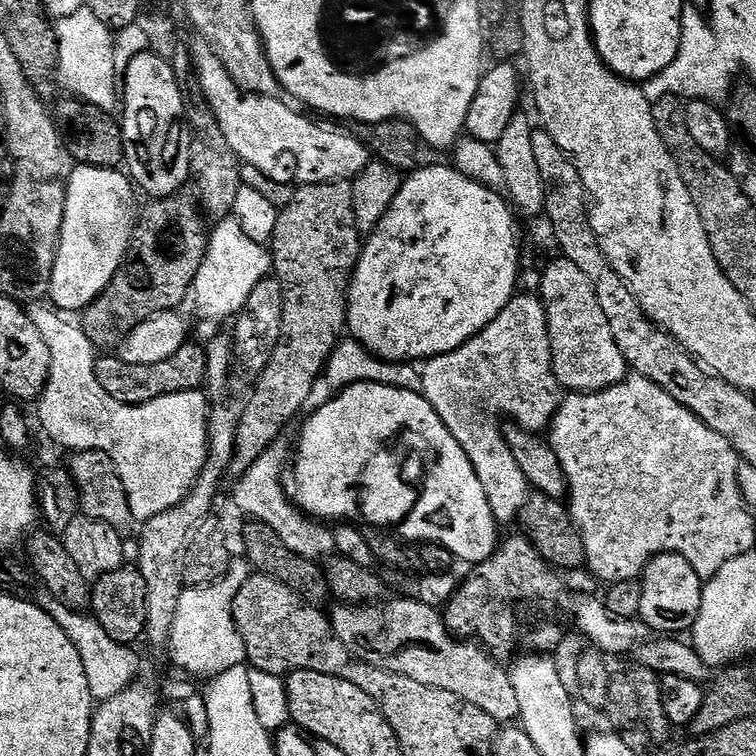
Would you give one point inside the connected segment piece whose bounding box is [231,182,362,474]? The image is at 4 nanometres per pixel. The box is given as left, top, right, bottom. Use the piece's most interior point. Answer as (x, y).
(315, 245)

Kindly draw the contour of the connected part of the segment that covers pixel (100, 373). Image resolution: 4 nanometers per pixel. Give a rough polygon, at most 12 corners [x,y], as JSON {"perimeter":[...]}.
{"perimeter":[[203,347],[131,364],[101,355],[96,377],[119,404],[148,404],[205,383]]}

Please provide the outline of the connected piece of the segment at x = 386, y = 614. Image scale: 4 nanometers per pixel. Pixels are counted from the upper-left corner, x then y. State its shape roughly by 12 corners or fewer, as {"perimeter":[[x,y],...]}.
{"perimeter":[[401,598],[340,602],[334,634],[370,666],[519,717],[479,643]]}

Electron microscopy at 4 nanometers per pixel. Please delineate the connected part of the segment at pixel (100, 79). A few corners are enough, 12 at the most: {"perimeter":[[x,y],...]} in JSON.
{"perimeter":[[87,10],[55,21],[58,80],[111,113],[113,29]]}

